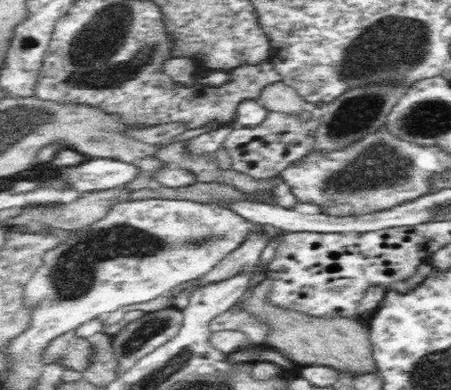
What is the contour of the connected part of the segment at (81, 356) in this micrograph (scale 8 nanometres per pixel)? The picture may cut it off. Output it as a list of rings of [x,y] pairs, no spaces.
[[[70,332],[70,334],[54,340],[44,354],[46,354],[44,358],[48,364],[58,360],[58,358],[64,358],[64,366],[68,370],[84,372],[90,364],[90,356],[94,354],[94,350],[92,350],[92,344],[88,340],[78,340],[74,336],[74,332]]]

